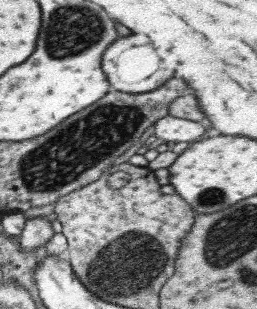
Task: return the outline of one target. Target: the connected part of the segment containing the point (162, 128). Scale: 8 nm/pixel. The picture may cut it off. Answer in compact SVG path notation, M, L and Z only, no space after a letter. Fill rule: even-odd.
M167 114L152 124L153 135L163 142L194 142L206 129L205 123L174 118Z

